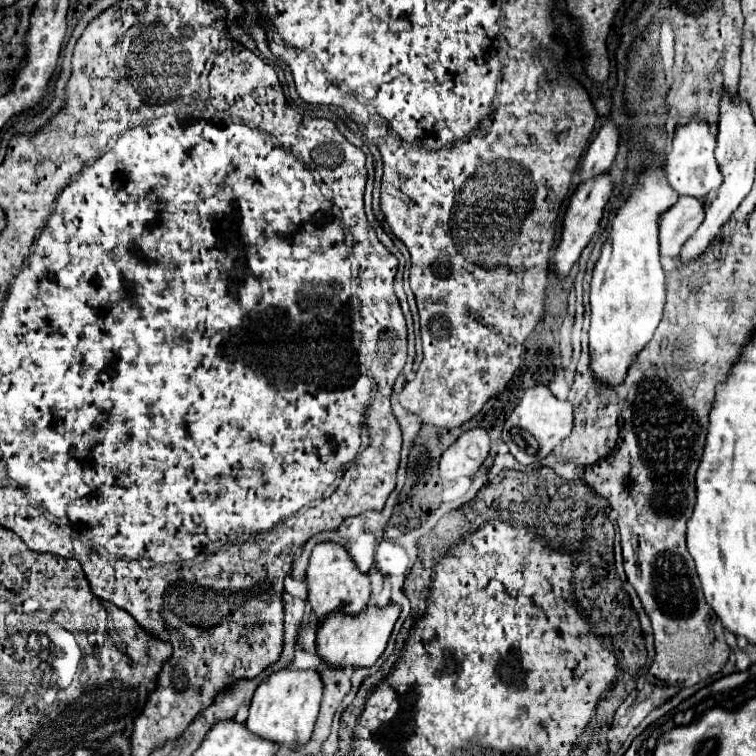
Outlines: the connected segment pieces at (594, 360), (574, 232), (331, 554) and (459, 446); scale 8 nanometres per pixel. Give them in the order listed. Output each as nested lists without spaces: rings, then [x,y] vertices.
[[[663,167],[647,171],[637,189],[621,205],[613,219],[613,229],[603,243],[601,257],[591,279],[591,373],[599,387],[619,387],[631,363],[651,341],[665,305],[665,273],[659,263],[657,217],[679,197],[669,189]]]
[[[599,173],[597,177],[591,177],[589,181],[581,183],[577,187],[577,191],[573,193],[571,197],[571,203],[569,203],[569,209],[565,213],[565,219],[563,219],[563,233],[561,233],[561,243],[555,251],[555,257],[553,257],[553,267],[557,267],[557,275],[563,277],[571,271],[573,263],[581,257],[581,251],[587,247],[587,243],[593,239],[593,235],[597,233],[599,229],[599,223],[603,219],[603,211],[611,199],[611,193],[613,193],[613,187],[615,183],[611,181],[611,173]]]
[[[333,541],[319,543],[313,549],[309,567],[307,567],[307,581],[309,581],[309,601],[319,619],[327,617],[333,611],[343,611],[351,615],[359,613],[361,609],[367,607],[369,595],[371,595],[369,573],[359,571],[349,551],[343,545],[337,545]]]
[[[475,427],[465,431],[439,461],[439,473],[443,479],[455,481],[459,477],[473,477],[491,449],[491,439],[485,427]]]

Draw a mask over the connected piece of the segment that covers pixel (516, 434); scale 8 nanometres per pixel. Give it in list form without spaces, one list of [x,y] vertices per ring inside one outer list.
[[[535,385],[523,393],[519,405],[507,417],[501,439],[509,447],[511,455],[521,465],[533,465],[533,463],[545,459],[553,451],[555,445],[559,445],[565,437],[569,437],[571,427],[573,427],[571,403],[555,399],[553,393],[545,385]]]

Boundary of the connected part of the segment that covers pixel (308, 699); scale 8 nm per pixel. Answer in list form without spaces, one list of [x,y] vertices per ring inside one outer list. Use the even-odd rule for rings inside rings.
[[[279,669],[263,679],[253,695],[247,727],[275,743],[305,743],[313,733],[323,697],[323,681],[317,669]]]

